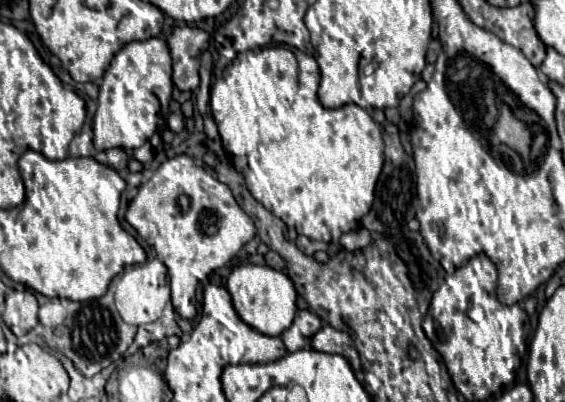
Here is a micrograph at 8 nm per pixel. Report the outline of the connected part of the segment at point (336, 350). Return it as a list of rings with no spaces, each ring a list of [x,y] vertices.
[[[324,323],[322,329],[312,335],[310,345],[312,345],[312,349],[322,351],[322,353],[342,355],[342,357],[348,359],[348,363],[352,365],[354,371],[360,369],[360,357],[358,357],[358,351],[354,347],[352,337],[348,333],[344,333],[344,331],[338,331],[338,329],[330,327],[328,323]]]

